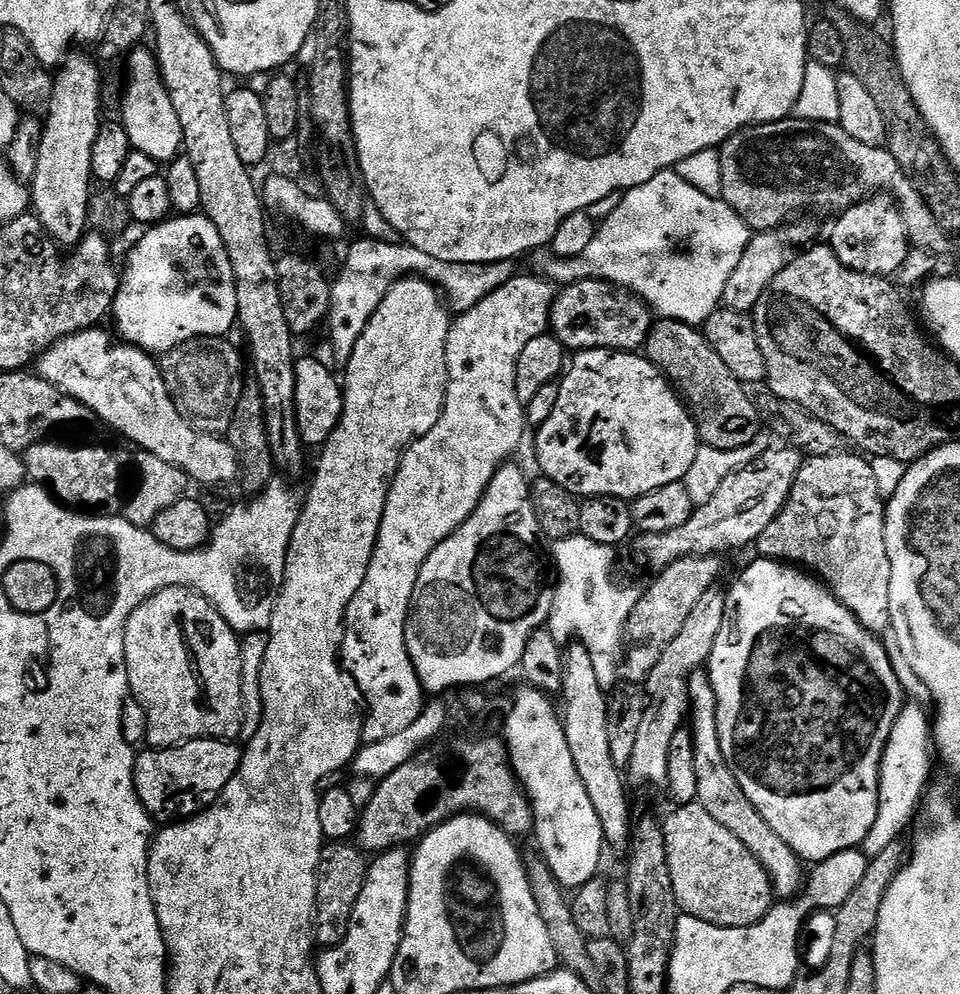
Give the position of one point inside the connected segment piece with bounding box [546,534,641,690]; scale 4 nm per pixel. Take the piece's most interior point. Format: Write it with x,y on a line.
591,604

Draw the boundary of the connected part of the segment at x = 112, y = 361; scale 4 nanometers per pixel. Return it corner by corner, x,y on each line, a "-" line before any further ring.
103,327
87,328
84,332
75,332
52,344
38,357
38,374
46,382
58,386
67,396
72,396
88,408
93,417
105,420
116,432
121,432
128,440
133,440
137,449
158,454
162,462
178,466
188,475
189,481
200,484
228,484
238,476
236,451
227,439
216,434
209,434
193,426
183,412
177,408
168,393
159,363
149,353
132,344
117,342
111,331
103,332

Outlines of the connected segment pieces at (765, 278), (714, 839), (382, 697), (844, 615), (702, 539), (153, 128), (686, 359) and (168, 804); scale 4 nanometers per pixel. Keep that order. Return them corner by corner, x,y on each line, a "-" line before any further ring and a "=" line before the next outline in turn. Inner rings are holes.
803,220
789,223
787,226
772,228
768,232
756,232
753,235
752,241
748,243
742,254
742,259
738,261
737,268
734,269
734,274
730,274
730,282
726,282
723,307
735,312
751,313
756,307
758,298
762,298
766,286
774,282
774,278
788,263
793,253
811,245
817,239
815,226
810,221
-
800,222
801,224
796,224
=
700,803
681,804
668,817
663,817
666,850
673,878
674,894
679,911
686,916
697,916
723,928
745,928
758,923
772,909
774,893
772,879
766,874
762,862
750,852
739,838
730,832
718,818
712,818
=
517,274
510,278
510,282
506,282
506,286
498,286
498,290
494,290
494,294
486,294
486,298
482,298
482,302
478,302
478,306
474,306
470,310
459,313
451,321
448,337
446,338
446,366
448,367
448,389
446,390
446,398
444,399
444,409
438,418
438,422
434,422
434,430
430,430
430,434
426,434
422,438
413,440
408,445
407,452
400,458
400,469
396,472
396,477
392,480
392,485
388,491
386,498
386,510
384,517
380,523
378,530
378,542
374,546
374,554
370,558
370,570
366,574
366,578
362,582
362,586
358,586
358,594
354,594
354,598
348,607
348,618
344,625
344,641
340,647
340,663
344,665
344,671
354,677
358,682
358,686
364,692
366,708
370,715
366,720
366,736
369,741
376,741
384,738
390,738
391,735
398,734
399,731
405,730
416,718
426,705
426,693
423,686
420,685
418,674
412,665
410,654
406,650
406,622
408,621
408,608
412,605
412,595
414,594
414,586
418,582
418,574
422,570
422,566
430,558
430,554
435,548
441,544
446,538
450,538
450,534
458,531
463,524
470,518
470,514
474,514
474,510
480,505
480,500
486,494
486,490
490,486
490,482
494,478
494,474
505,464
513,459
512,456
516,452
516,447
524,440
524,428
526,429
526,408
525,405
518,402
518,394
514,390
514,374
518,366
518,354
522,354
522,350
526,346
526,342
532,341
534,338
545,335
550,328
550,313
552,304
556,300
558,291
557,285
551,282
543,282
539,284
536,280
523,280
523,275
=
756,558
733,582
732,588
727,589
727,593
726,618
706,665
708,680
711,681
716,695
718,738
722,742
722,754
726,754
746,798
750,798
762,818
770,822
774,834
778,834
778,838
782,838
782,842
786,842
801,861
819,862
848,848
859,849
871,828
875,826
877,816
882,812
880,776
885,763
883,751
886,750
888,740
884,711
888,708
888,700
894,699
900,692
900,676
892,665
892,656
888,653
887,646
880,641
883,639
877,633
863,628
858,618
854,618
854,614
850,614
850,610
846,610
846,606
842,606
842,602
838,602
838,598
815,575
788,562
=
787,446
769,447
754,462
739,472
731,472
714,490
710,502
699,505
693,511
690,522
666,533
640,534
635,537
640,556
655,570
669,568
678,558
687,556
720,556
731,548
755,545
756,539
774,522
790,498
790,490
802,463
801,453
=
144,47
133,48
127,57
128,89
124,92
122,123
135,151
146,154
157,162
171,162
182,152
182,126
160,74
159,59
151,47
=
657,319
643,351
648,361
667,376
669,384
686,401
703,447
738,450
753,444
757,436
761,435
762,417
757,401
748,397
749,389
738,378
734,378
734,374
730,374
730,366
718,358
718,350
710,346
699,327
677,320
=
201,739
186,741
174,748
153,748
140,752
136,757
134,766
134,786
142,806
156,822
179,822
187,817
195,816
197,812
212,807
226,790
226,782
234,778
234,774
240,765
242,755
241,745
236,742
229,742
227,739

